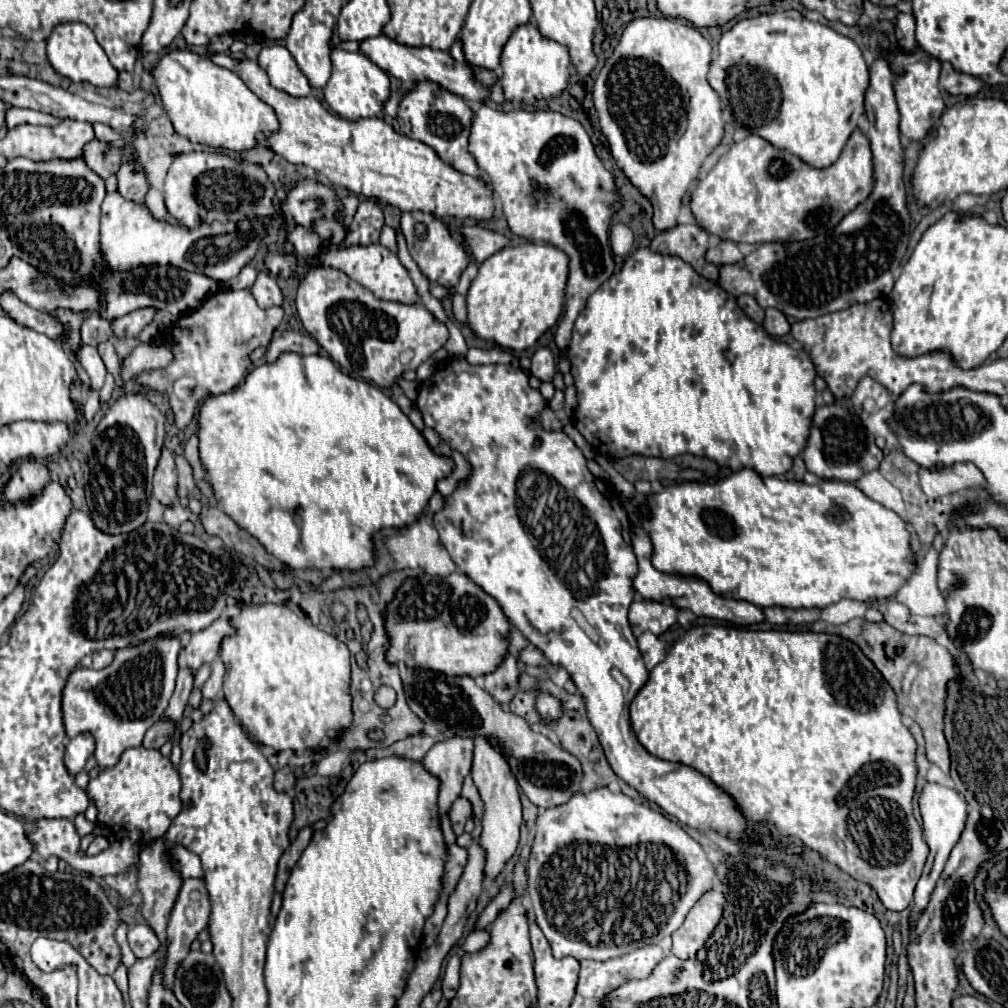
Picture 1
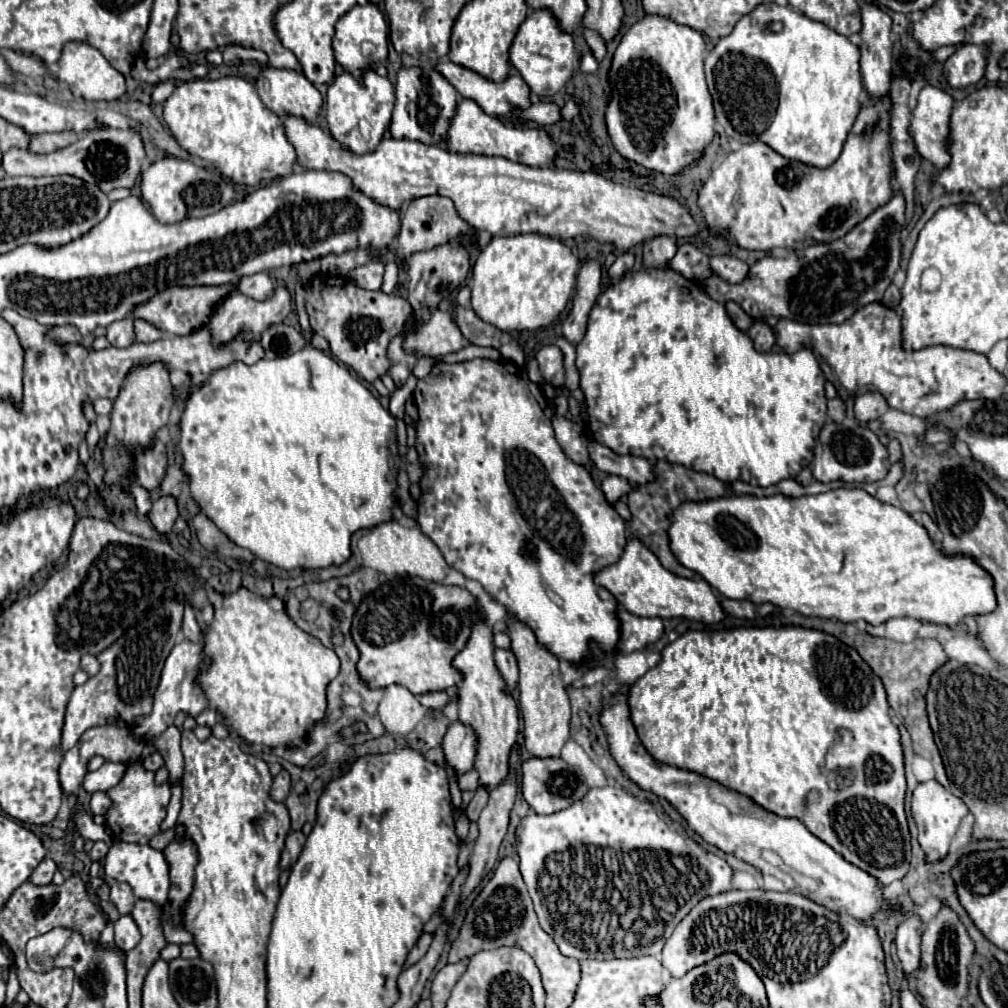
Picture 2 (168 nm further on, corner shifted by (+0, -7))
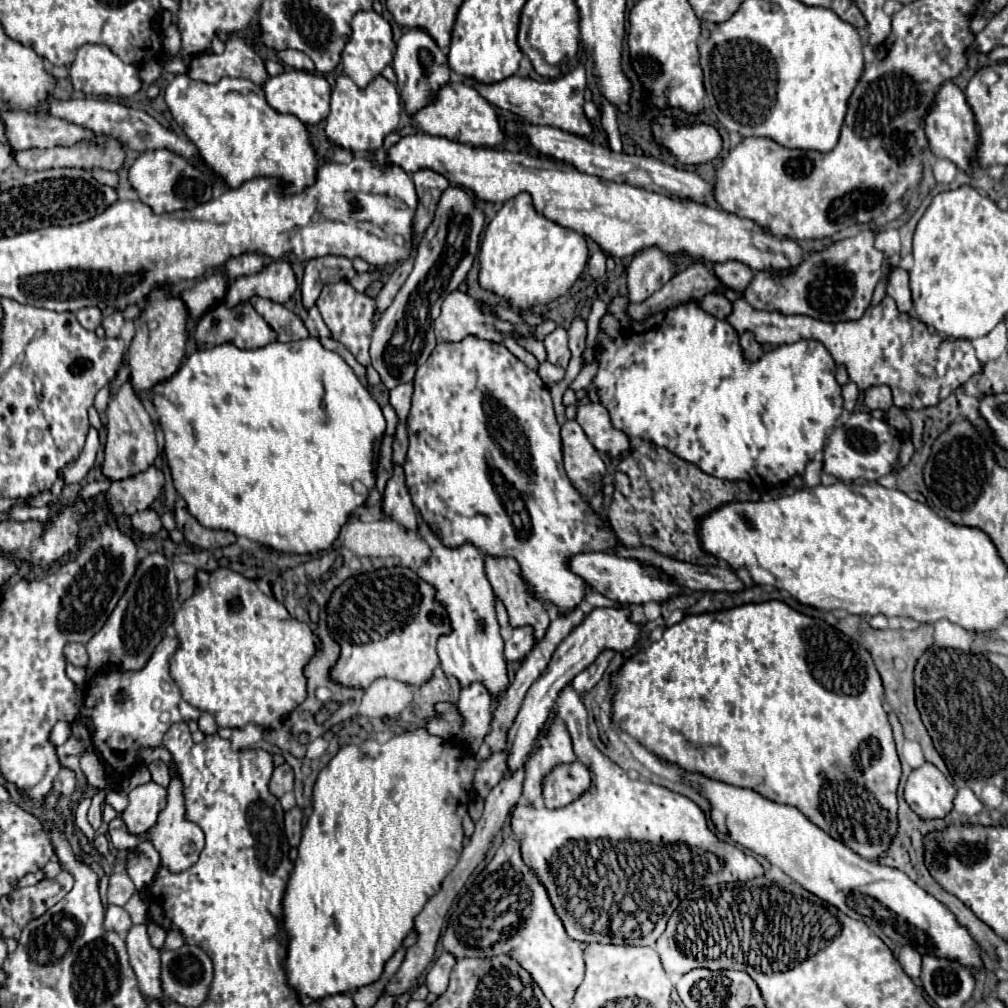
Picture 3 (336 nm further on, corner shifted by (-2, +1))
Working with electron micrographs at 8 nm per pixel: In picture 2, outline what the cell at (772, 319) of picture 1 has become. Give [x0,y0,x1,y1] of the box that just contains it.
[747,322,777,352]

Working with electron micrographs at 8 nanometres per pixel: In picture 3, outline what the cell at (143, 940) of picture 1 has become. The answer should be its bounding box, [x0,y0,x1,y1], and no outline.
[105,906,131,936]

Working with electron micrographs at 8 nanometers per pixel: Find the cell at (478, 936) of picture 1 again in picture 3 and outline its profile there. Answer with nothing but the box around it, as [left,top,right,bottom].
[425,952,455,996]

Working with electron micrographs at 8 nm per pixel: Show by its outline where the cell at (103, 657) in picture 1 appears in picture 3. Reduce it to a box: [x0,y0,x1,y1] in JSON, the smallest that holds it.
[65,642,89,666]

